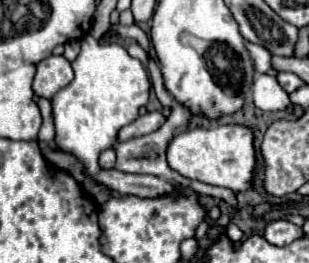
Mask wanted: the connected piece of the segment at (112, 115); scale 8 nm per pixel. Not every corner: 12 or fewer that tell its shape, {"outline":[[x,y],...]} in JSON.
{"outline":[[81,39],[73,81],[51,97],[55,143],[119,195],[173,189],[99,167],[149,99],[141,61]]}

